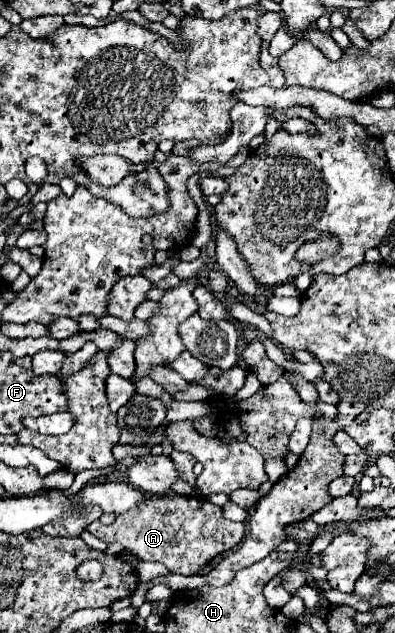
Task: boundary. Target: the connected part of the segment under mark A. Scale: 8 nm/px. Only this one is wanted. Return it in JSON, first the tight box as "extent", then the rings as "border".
{"extent":[87,493,245,575],"border":[[[165,493],[163,497],[151,497],[143,509],[133,509],[127,517],[117,517],[111,525],[93,521],[87,531],[101,541],[121,543],[125,551],[135,555],[139,561],[157,561],[171,573],[195,575],[215,555],[241,543],[245,535],[245,523],[229,521],[223,517],[223,507],[213,505],[209,499],[199,495],[177,495]]]}

